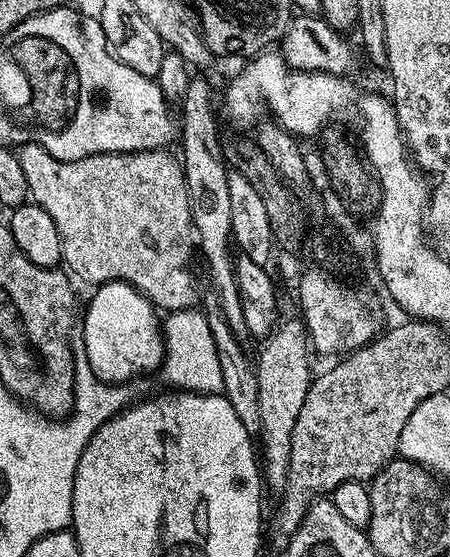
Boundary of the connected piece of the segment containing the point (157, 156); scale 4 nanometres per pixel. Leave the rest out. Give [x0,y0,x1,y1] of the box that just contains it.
[17,143,197,313]

